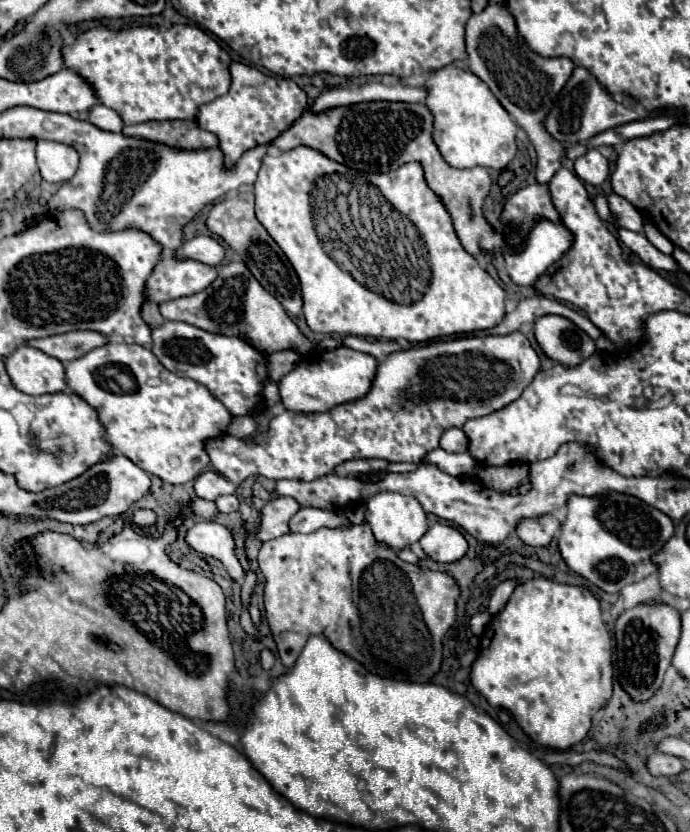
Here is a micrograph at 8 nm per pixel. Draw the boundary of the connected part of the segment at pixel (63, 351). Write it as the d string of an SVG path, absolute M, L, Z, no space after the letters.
M80 330L80 332L64 332L56 336L46 336L38 340L28 342L32 348L42 350L44 354L58 358L62 364L72 362L84 354L88 354L92 348L100 348L108 344L108 336L92 330Z

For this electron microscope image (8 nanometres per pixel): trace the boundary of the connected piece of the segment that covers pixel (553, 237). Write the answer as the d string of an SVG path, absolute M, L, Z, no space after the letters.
M548 220L536 222L534 230L528 234L522 250L504 250L506 270L518 286L532 286L536 278L570 248L572 234L562 222L554 224Z

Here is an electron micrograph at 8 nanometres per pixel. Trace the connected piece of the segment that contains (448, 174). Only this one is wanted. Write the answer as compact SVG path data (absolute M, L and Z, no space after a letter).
M362 102L334 108L324 114L312 114L306 110L272 144L284 152L296 146L310 146L330 160L366 172L392 172L402 164L418 162L424 170L430 190L434 190L446 204L454 230L466 252L470 252L474 258L492 258L504 246L502 234L492 230L482 214L482 204L490 190L490 174L480 166L456 170L444 162L432 140L432 114L424 104Z

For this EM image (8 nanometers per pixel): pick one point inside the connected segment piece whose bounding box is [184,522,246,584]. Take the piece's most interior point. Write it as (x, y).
(212, 539)

